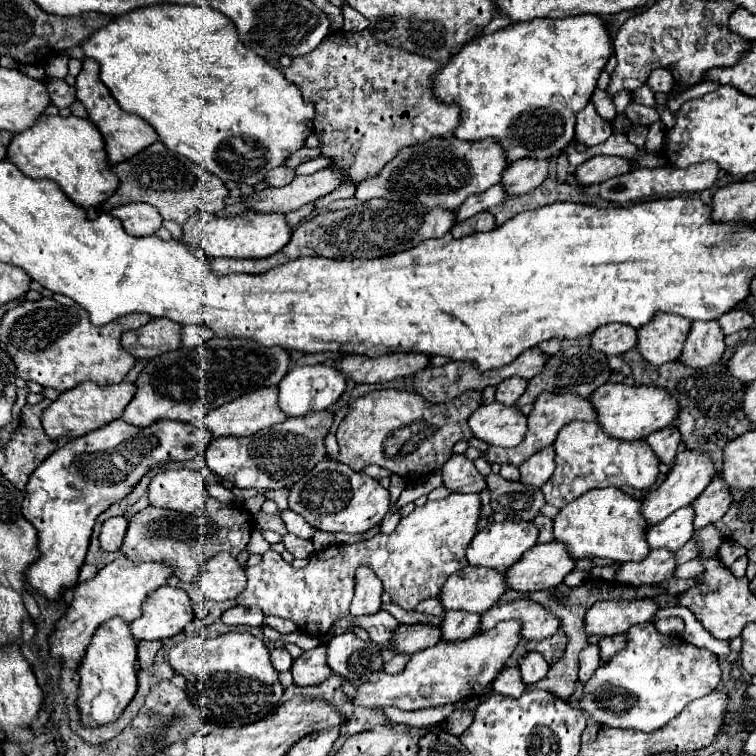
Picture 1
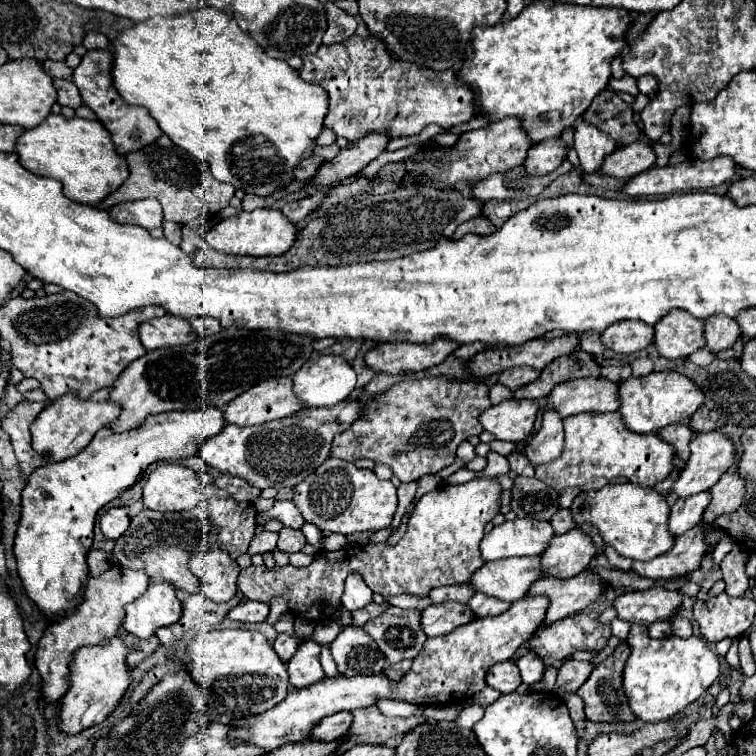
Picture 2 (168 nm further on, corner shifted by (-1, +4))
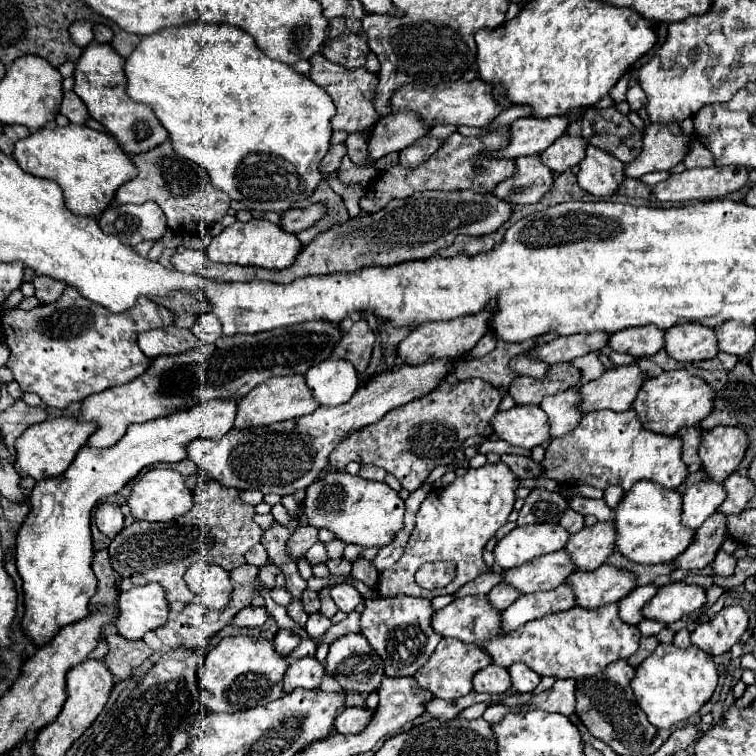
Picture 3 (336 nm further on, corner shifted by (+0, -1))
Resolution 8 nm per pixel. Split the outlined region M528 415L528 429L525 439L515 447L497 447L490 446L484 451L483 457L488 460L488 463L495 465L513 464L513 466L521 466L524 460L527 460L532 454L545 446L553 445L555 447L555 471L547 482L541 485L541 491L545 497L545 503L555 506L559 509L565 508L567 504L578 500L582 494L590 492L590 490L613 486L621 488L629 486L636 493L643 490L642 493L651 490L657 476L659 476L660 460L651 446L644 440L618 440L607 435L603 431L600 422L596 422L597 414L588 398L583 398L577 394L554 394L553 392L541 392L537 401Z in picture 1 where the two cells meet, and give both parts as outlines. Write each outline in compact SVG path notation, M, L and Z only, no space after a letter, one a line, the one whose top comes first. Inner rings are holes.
M541 392L537 401L528 415L528 429L525 439L515 447L490 446L484 451L483 457L488 463L495 465L513 464L521 466L532 454L545 446L553 445L557 439L558 432L563 426L571 421L596 421L597 414L588 398L583 398L577 394L554 394L553 392Z
M571 421L561 428L555 447L555 471L547 482L541 485L545 503L559 509L578 500L590 490L613 486L629 486L636 493L651 490L659 476L660 460L651 446L644 440L618 440L603 431L600 422Z

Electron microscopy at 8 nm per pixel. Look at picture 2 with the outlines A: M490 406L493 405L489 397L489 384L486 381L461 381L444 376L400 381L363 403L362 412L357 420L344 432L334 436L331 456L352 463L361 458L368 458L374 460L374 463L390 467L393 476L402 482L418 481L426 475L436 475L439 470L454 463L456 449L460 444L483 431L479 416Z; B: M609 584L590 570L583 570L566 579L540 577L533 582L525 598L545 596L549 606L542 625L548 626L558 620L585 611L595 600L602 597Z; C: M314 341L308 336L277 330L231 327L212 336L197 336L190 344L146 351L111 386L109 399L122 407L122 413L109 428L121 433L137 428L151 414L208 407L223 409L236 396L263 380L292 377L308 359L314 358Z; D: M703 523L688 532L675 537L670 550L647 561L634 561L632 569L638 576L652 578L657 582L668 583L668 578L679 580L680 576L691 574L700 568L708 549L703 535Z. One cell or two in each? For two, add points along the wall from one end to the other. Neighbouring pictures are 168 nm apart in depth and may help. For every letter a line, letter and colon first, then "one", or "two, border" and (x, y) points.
A: one
B: one
C: one
D: one

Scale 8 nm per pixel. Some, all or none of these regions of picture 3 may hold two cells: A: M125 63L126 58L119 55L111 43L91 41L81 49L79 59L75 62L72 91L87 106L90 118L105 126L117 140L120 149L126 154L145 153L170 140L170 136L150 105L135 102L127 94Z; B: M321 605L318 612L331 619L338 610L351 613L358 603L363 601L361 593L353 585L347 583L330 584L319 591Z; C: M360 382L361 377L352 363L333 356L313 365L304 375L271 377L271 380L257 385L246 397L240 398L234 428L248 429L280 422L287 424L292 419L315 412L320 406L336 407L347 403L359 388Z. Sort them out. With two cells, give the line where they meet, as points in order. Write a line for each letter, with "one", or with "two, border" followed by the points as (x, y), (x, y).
A: one
B: two, border (336, 584), (328, 590), (328, 594), (339, 609)
C: two, border (304, 375), (303, 379), (311, 395), (320, 405)

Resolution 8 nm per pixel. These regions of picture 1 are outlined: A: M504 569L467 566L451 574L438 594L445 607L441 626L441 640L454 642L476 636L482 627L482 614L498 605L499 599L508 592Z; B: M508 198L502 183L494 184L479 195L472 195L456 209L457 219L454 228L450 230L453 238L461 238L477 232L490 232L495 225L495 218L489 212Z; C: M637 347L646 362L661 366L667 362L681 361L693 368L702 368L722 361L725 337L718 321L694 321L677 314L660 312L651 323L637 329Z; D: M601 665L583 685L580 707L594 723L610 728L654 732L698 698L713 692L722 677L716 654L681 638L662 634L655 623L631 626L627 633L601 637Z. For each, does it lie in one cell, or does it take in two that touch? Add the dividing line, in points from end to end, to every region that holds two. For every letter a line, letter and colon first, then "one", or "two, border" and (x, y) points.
A: two, border (446, 611), (448, 609), (462, 609), (481, 614)
B: two, border (488, 211), (479, 211), (456, 223)
C: two, border (692, 323), (684, 339), (678, 360)
D: two, border (626, 633), (624, 646), (601, 665)

